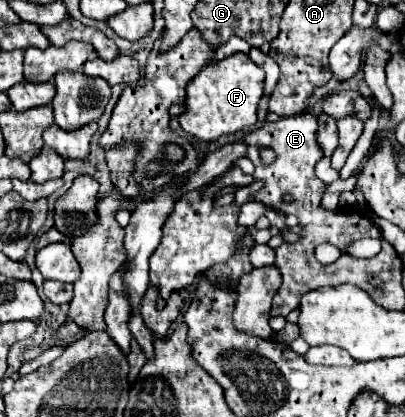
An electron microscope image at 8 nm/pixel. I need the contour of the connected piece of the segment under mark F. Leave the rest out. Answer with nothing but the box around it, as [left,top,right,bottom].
[178,54,264,142]

